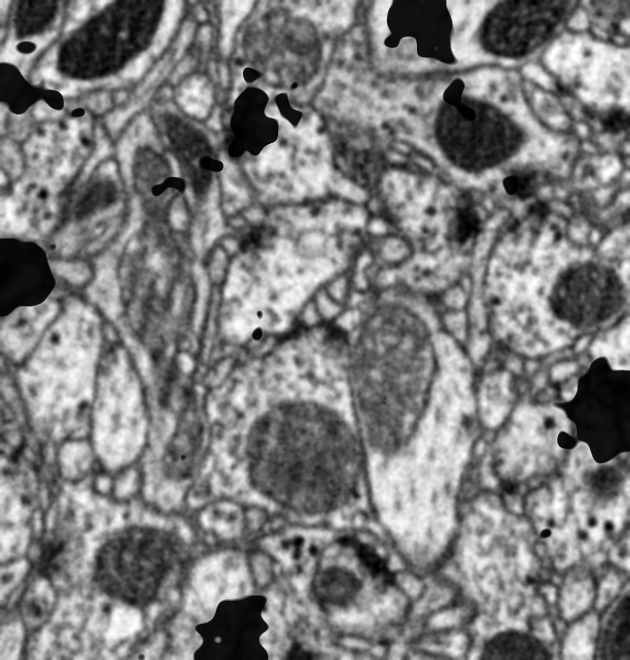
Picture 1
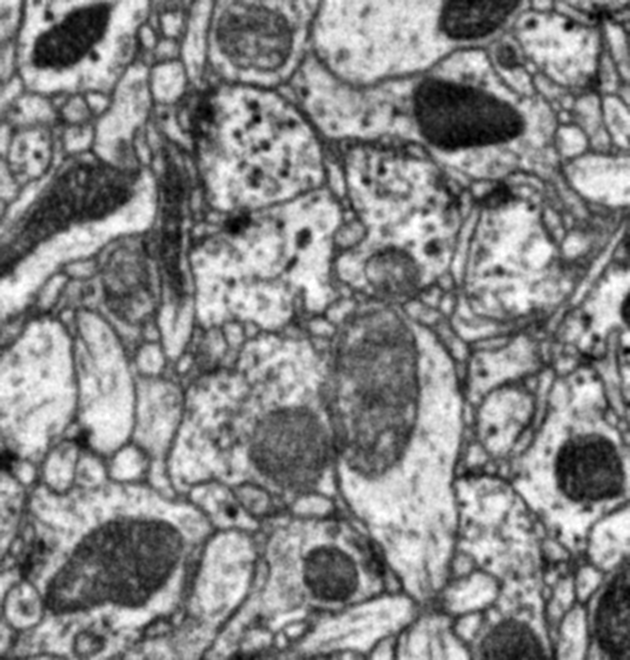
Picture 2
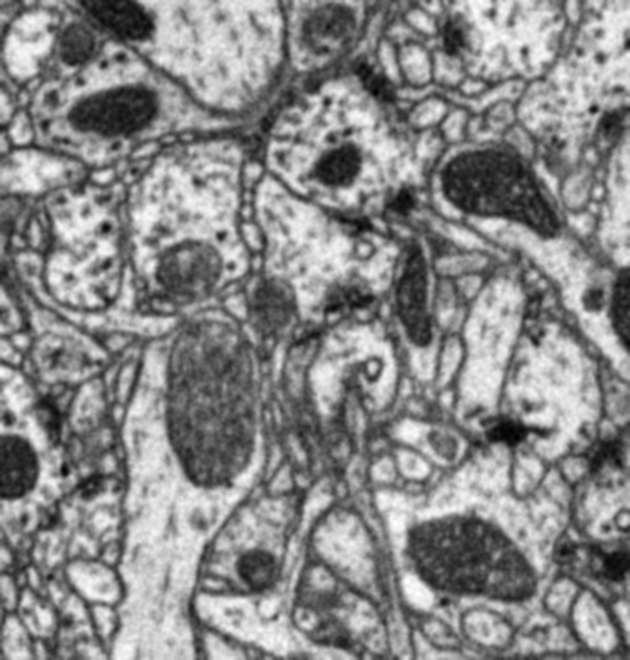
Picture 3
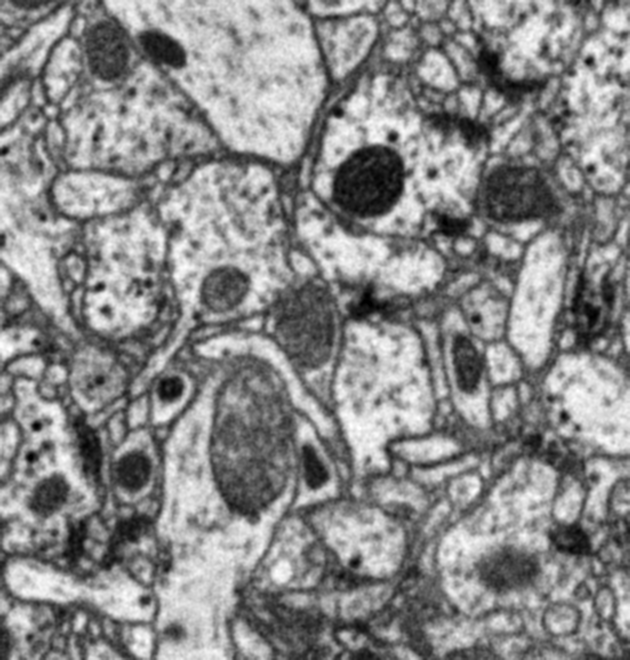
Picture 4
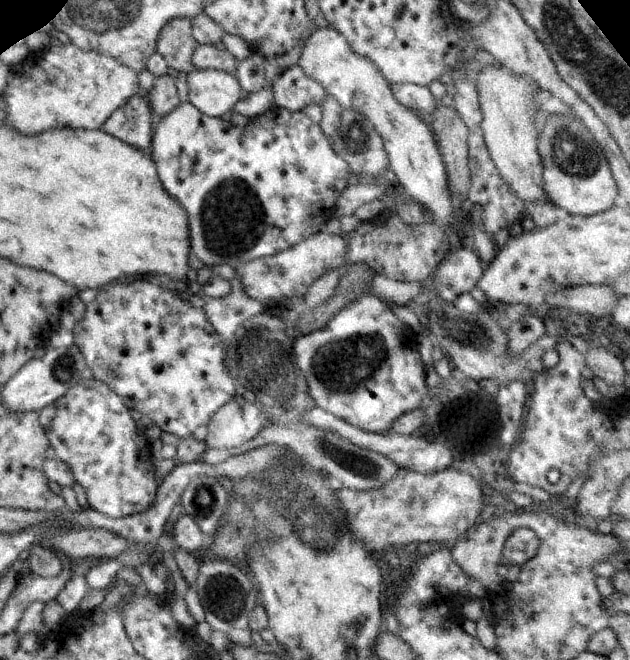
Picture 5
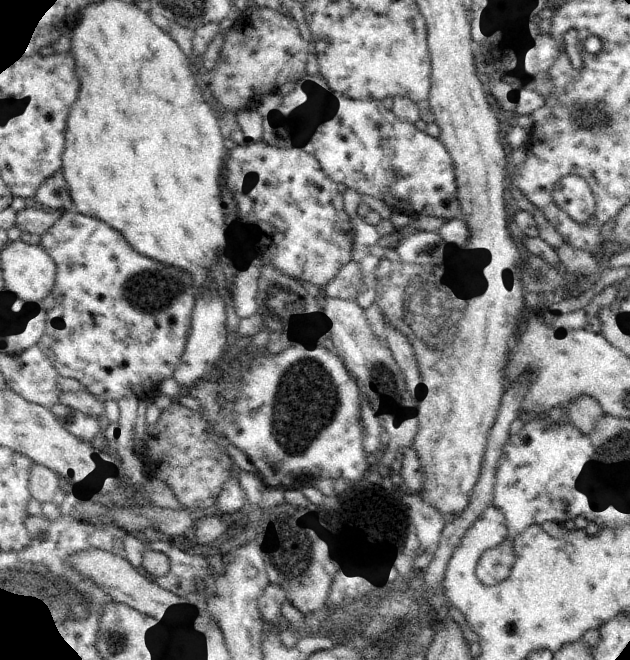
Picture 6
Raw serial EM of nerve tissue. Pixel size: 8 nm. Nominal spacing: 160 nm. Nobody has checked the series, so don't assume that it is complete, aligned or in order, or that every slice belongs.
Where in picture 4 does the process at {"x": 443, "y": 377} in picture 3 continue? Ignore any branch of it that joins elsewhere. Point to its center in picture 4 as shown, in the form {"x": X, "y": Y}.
{"x": 504, "y": 366}

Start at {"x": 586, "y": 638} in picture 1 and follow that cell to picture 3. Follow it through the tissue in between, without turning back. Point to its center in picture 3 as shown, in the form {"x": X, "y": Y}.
{"x": 16, "y": 643}

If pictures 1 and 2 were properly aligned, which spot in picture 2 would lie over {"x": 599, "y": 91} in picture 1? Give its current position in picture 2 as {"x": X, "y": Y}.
{"x": 574, "y": 68}

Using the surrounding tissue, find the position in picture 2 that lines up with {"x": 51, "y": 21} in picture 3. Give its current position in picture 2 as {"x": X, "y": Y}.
{"x": 528, "y": 26}

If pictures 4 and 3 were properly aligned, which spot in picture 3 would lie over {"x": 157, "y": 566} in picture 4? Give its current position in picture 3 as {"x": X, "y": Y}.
{"x": 117, "y": 543}

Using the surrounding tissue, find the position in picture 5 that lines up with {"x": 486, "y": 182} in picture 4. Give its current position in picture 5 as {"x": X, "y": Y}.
{"x": 323, "y": 151}

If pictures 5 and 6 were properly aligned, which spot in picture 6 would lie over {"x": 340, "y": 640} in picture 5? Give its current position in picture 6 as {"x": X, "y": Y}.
{"x": 584, "y": 382}

